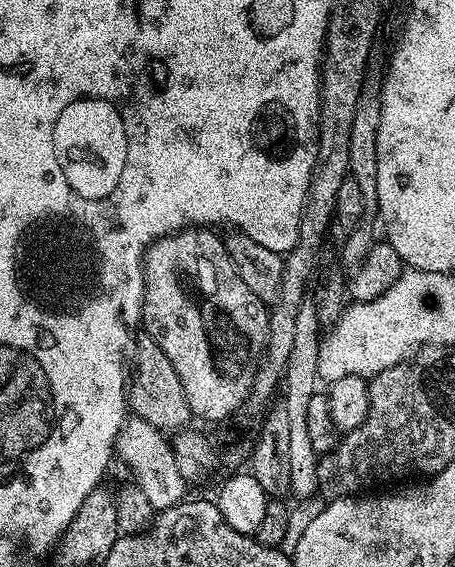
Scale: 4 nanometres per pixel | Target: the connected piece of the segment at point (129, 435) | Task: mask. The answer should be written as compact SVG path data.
M129 417L121 428L120 435L116 437L114 454L132 469L132 474L136 477L133 478L135 485L140 486L142 492L146 492L146 500L150 500L153 511L159 512L185 501L186 479L165 431L154 428L154 424L148 424L140 417Z

